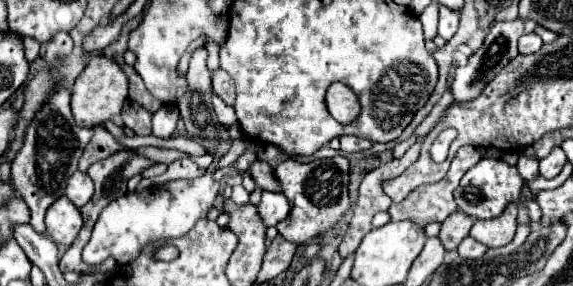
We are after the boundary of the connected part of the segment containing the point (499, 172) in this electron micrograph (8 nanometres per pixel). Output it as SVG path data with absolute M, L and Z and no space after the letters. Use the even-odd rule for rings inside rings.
M482 158L476 166L472 166L464 174L460 186L454 190L454 200L464 214L468 214L472 218L478 218L478 220L490 220L490 218L500 216L500 212L510 202L522 204L522 206L526 206L528 216L534 222L534 226L538 226L538 220L542 218L542 212L540 212L540 208L534 200L524 200L522 198L522 186L524 186L524 180L520 178L516 166L508 166L504 160L496 160L496 158Z

